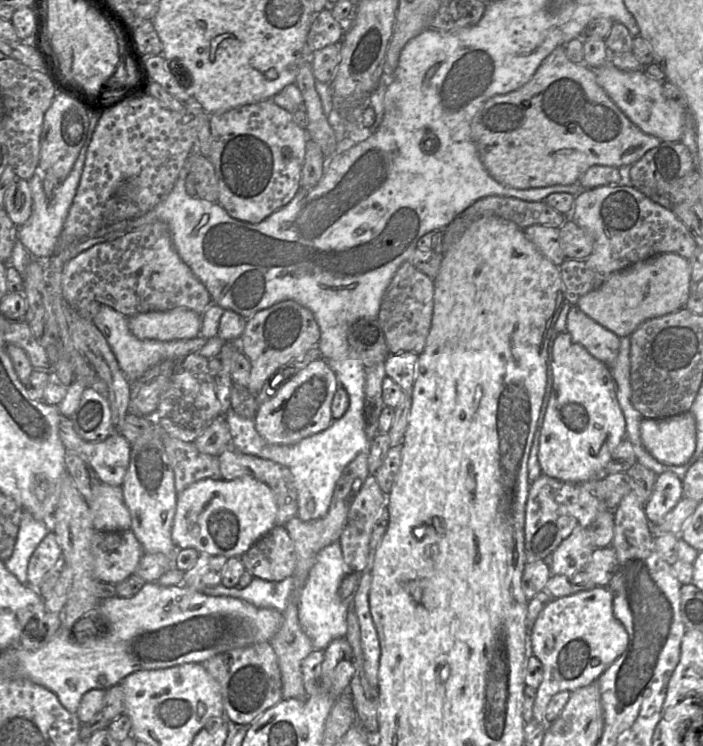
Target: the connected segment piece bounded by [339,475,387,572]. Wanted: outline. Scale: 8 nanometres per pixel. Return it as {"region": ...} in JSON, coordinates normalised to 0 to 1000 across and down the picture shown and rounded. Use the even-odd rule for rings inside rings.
{"region":[[[526,637],[498,678],[492,704],[482,721],[495,767],[525,763],[531,708],[548,678],[550,664],[541,654],[535,638]]]}

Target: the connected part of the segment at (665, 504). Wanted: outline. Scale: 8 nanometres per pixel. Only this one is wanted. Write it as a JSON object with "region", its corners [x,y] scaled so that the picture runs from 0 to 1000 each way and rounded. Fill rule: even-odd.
{"region":[[[945,633],[933,639],[929,660],[916,685],[926,702],[939,700],[972,666],[970,645],[957,633]]]}

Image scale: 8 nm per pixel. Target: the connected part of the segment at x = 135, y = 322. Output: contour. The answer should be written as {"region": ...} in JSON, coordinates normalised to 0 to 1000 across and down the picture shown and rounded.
{"region":[[[265,413],[199,420],[182,425],[182,437],[201,456],[270,456],[284,448],[287,422]]]}

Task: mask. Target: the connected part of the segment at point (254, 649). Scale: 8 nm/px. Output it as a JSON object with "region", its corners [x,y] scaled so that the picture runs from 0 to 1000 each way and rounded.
{"region":[[[384,861],[309,877],[290,887],[289,893],[314,922],[319,962],[329,973],[353,975],[403,937],[395,882]]]}

